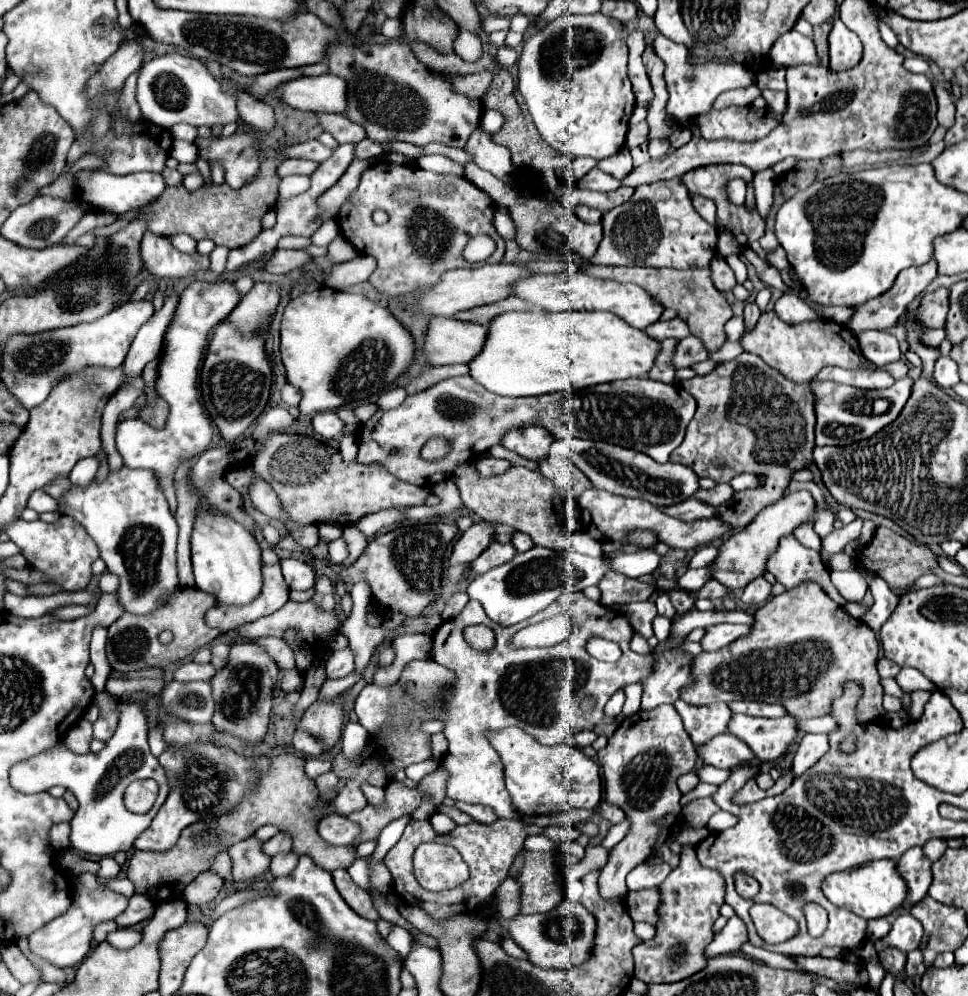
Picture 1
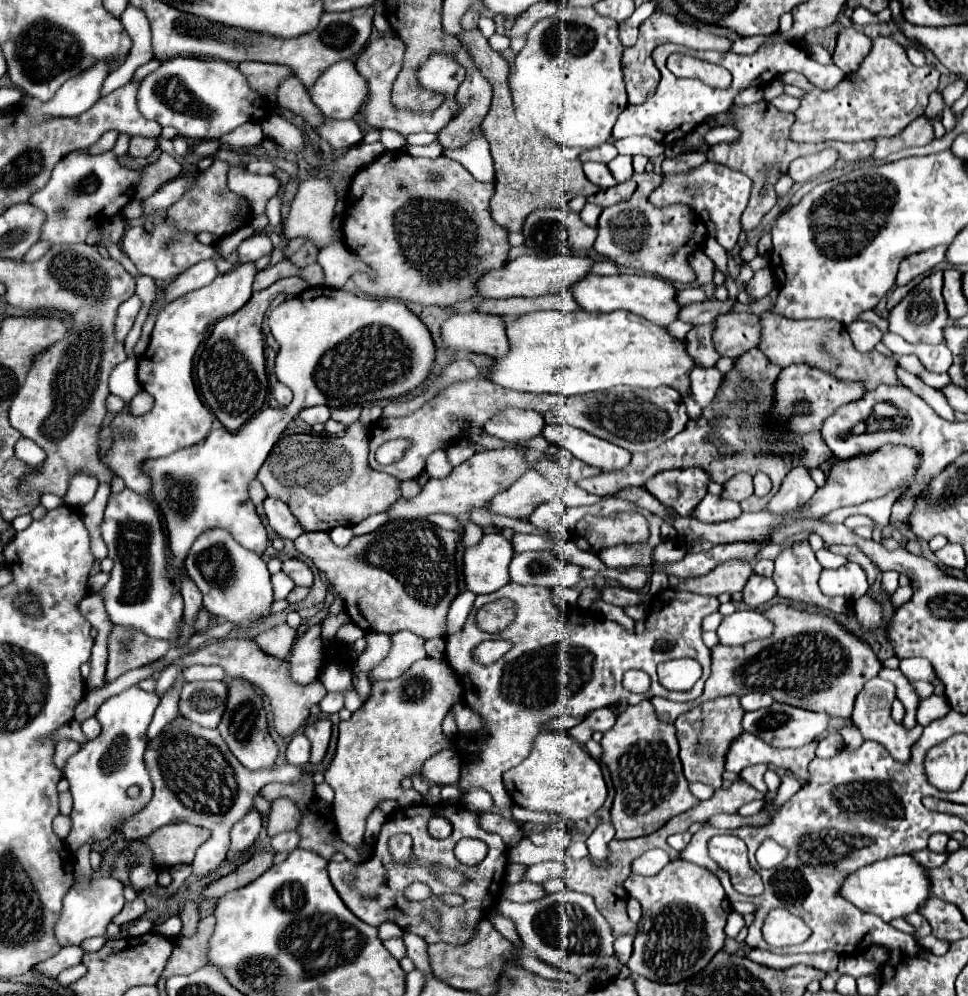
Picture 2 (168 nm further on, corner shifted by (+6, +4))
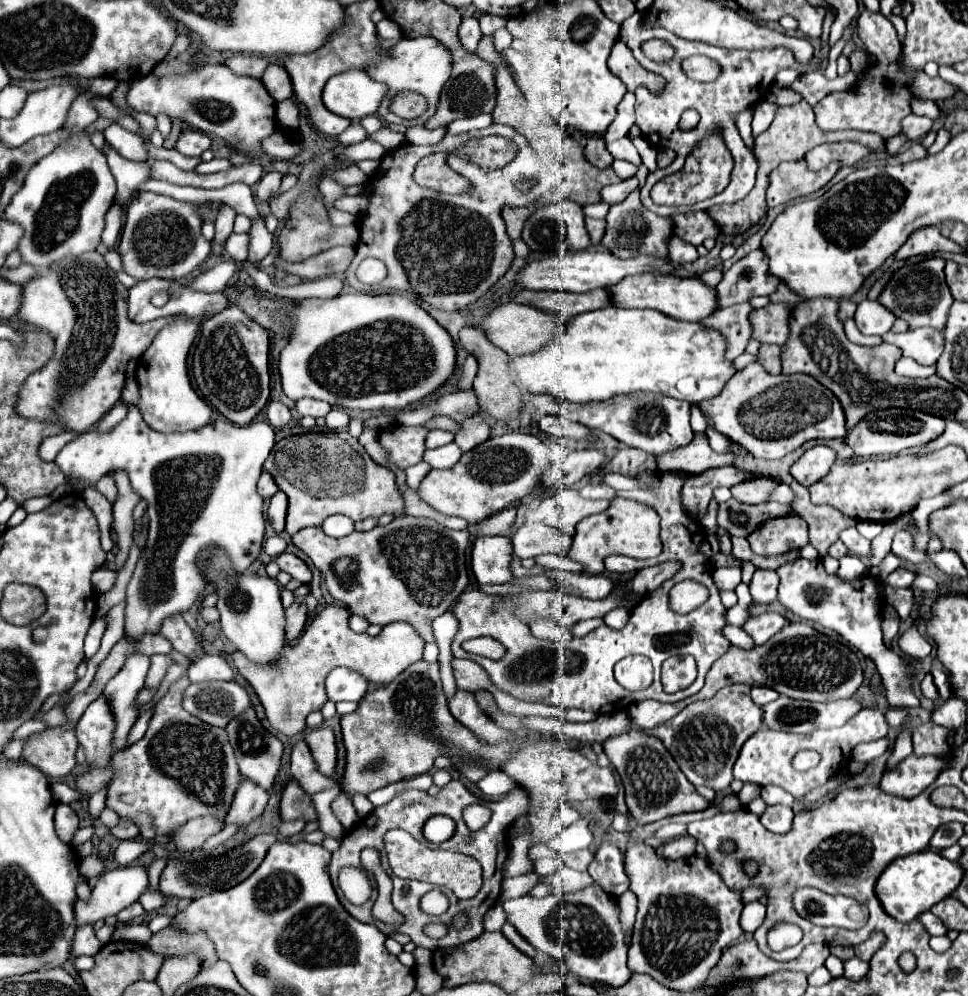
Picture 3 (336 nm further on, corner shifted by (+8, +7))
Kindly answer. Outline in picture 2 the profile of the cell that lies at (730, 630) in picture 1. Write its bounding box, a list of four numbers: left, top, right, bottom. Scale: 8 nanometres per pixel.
[717,610,773,646]

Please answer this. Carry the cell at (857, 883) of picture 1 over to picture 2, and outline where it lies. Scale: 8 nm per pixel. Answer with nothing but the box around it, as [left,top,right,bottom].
[841,856,931,922]

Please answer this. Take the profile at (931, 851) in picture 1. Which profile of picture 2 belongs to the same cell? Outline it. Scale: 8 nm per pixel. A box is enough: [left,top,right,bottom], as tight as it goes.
[929,834,949,852]

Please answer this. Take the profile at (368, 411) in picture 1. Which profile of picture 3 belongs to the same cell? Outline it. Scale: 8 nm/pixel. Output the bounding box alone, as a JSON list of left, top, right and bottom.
[327,407,349,429]

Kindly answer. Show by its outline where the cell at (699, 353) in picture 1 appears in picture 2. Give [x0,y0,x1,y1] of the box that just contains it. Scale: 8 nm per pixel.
[685,324,721,368]

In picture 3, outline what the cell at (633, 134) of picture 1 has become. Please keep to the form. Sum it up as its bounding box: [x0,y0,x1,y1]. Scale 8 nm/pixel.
[623,11,820,217]

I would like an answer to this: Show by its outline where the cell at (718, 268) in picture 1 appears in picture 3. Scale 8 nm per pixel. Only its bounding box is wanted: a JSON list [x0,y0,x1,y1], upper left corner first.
[669,237,699,265]

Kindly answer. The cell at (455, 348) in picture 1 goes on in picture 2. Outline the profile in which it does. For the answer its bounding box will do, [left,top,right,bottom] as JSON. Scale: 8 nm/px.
[441,312,509,358]

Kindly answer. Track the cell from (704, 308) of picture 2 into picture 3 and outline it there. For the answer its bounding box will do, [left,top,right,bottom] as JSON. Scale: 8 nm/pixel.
[717,249,779,305]

